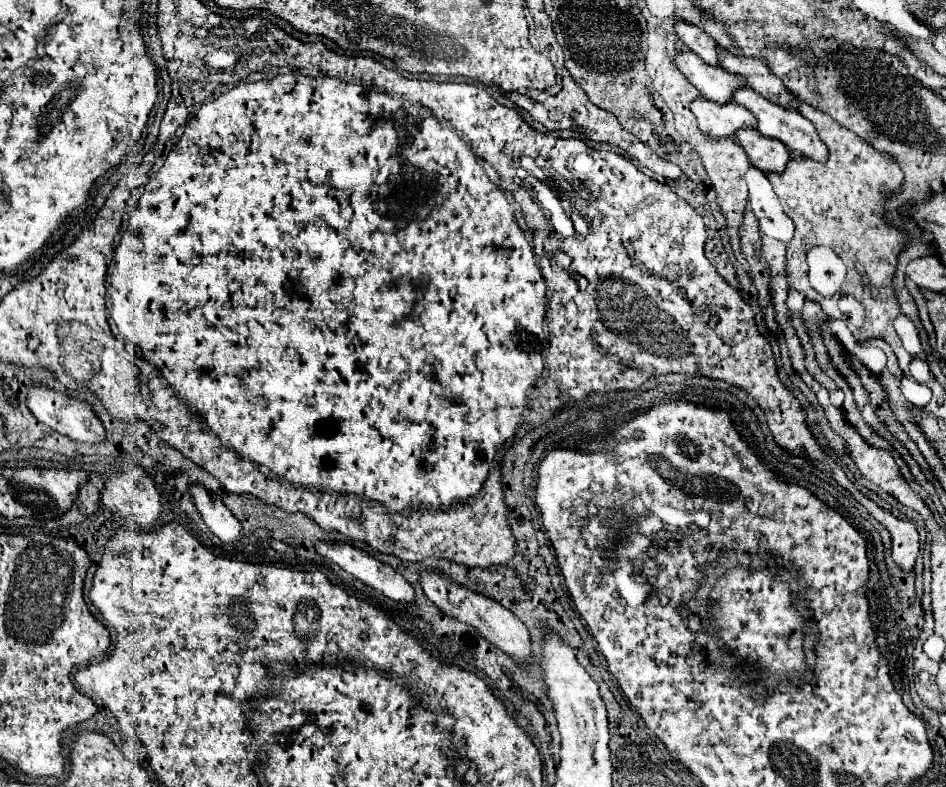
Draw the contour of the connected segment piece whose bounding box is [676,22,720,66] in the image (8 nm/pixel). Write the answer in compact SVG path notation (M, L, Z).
M678 22L676 24L676 32L680 36L680 40L694 52L698 54L706 64L712 64L712 66L720 66L720 48L716 44L714 38L710 38L704 30L692 26L692 24L686 24L686 22Z

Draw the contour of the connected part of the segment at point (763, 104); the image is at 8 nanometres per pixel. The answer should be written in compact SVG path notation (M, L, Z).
M740 88L736 94L734 94L734 102L738 102L740 106L748 108L756 120L758 120L758 132L766 138L774 138L774 140L780 140L784 142L796 156L806 156L806 158L812 158L816 162L826 162L828 160L828 148L826 144L822 144L814 124L810 120L806 120L800 112L794 112L794 110L788 110L788 108L782 108L770 100L766 100L764 96L760 96L758 92L754 92L752 88Z

